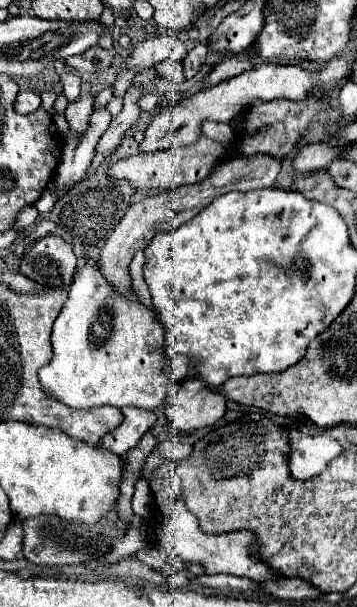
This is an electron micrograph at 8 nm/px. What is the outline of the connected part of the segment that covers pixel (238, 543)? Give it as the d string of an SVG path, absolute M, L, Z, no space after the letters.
M151 451L145 459L143 465L143 477L149 481L155 501L159 505L159 521L163 525L163 531L171 537L173 541L173 553L183 559L183 561L195 561L201 563L205 567L207 575L219 575L219 573L227 573L227 575L237 575L237 577L247 577L253 581L267 581L267 579L275 579L277 575L273 571L269 571L269 567L265 567L265 563L255 561L251 555L251 547L255 545L255 537L253 533L223 533L223 535L207 535L199 529L199 521L195 515L191 515L185 509L185 499L181 497L181 479L175 475L171 481L159 483L155 473L157 469L165 463L167 459L163 459L157 451Z

